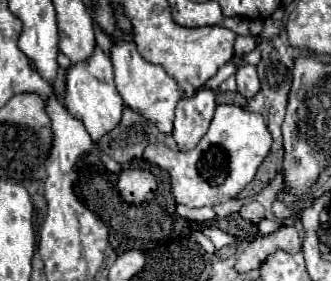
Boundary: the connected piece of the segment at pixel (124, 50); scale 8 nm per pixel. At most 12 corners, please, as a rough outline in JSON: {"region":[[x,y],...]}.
{"region":[[131,41],[111,47],[125,105],[173,131],[177,83]]}

